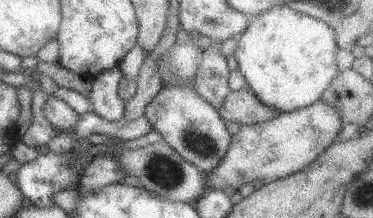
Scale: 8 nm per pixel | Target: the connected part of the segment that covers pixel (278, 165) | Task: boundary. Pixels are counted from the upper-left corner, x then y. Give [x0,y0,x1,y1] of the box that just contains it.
[205,99,341,196]

